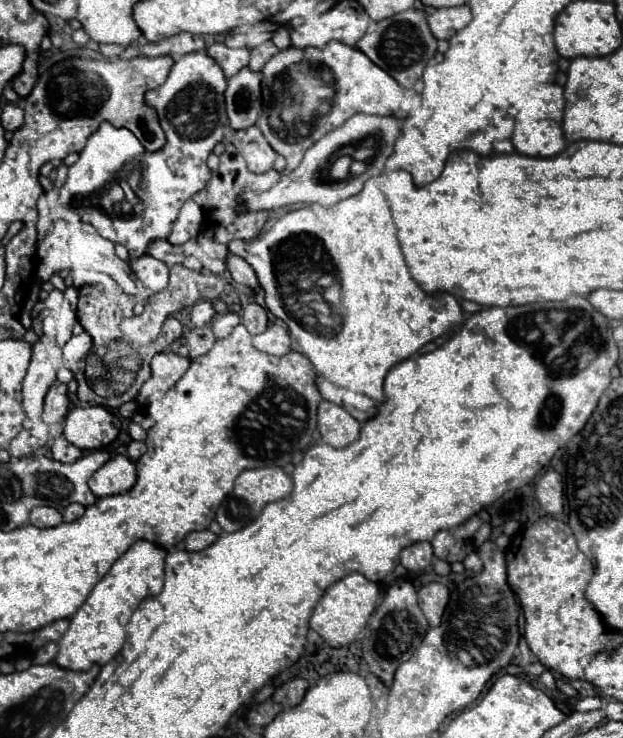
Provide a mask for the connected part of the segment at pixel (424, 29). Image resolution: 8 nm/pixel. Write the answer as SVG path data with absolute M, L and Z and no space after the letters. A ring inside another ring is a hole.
M407 9L379 23L373 21L357 43L357 49L365 53L377 67L387 71L401 87L413 87L413 83L423 75L423 69L437 51L437 39L431 35L425 15L421 11Z

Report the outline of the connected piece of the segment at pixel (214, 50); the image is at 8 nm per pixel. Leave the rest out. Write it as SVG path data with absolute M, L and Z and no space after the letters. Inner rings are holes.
M213 43L207 53L221 65L225 77L233 77L249 63L249 49L231 49L225 43Z

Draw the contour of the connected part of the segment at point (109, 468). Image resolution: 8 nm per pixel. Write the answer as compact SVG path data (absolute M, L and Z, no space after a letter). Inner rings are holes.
M117 455L109 459L93 477L89 479L89 489L97 497L107 497L107 495L117 495L123 491L129 491L137 481L137 473L133 467L133 461Z

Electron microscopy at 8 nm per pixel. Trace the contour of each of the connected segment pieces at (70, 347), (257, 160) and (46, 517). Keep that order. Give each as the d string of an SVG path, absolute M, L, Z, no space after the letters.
M79 333L79 335L73 335L65 347L63 347L63 357L71 363L83 359L87 355L87 351L91 349L91 337L87 337L87 333Z
M257 127L237 131L233 135L231 143L239 149L243 159L247 161L249 171L267 173L273 167L273 161L275 161L277 153L271 149L271 145L265 141L263 133Z
M35 507L31 511L31 525L43 529L43 527L55 527L55 525L61 525L63 523L63 517L57 509L53 507Z

